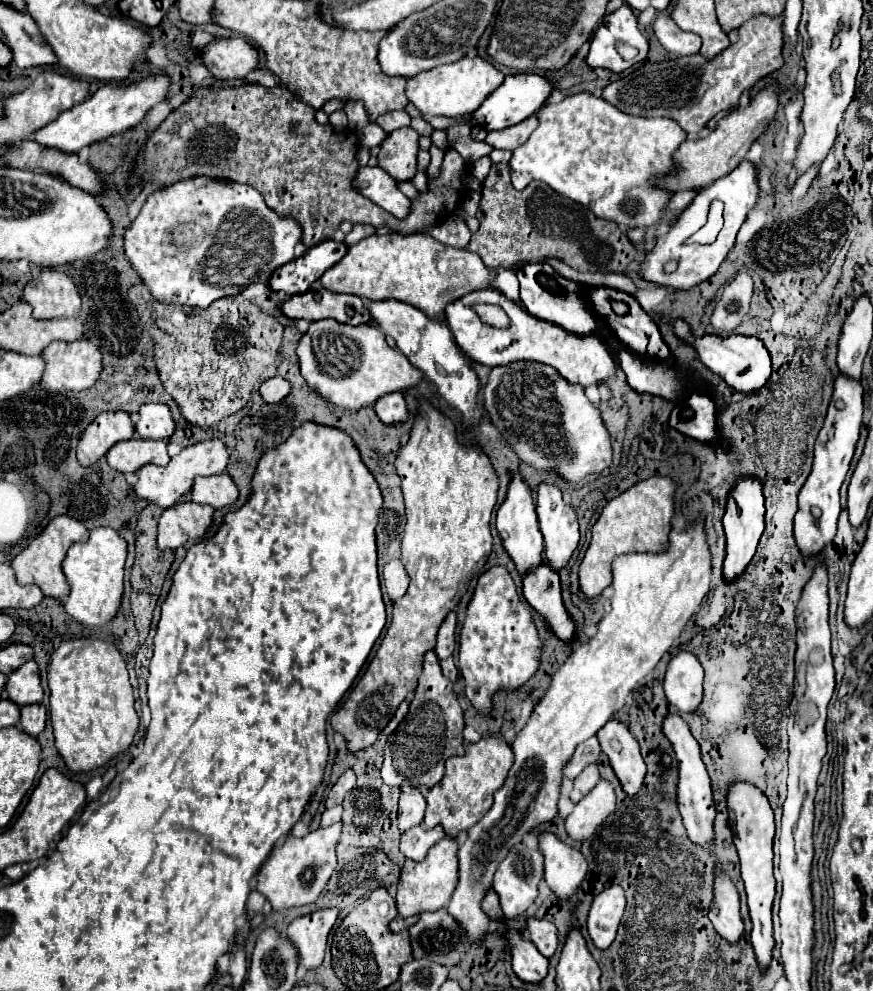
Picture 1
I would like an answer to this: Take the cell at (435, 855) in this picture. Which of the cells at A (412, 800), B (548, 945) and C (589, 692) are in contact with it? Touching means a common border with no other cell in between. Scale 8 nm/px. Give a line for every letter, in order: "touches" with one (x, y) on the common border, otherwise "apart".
A: apart
B: apart
C: touches (457, 874)

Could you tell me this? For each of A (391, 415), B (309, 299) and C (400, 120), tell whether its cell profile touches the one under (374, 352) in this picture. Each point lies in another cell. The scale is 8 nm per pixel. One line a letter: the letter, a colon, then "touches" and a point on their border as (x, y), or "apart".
A: touches (386, 394)
B: touches (341, 322)
C: apart

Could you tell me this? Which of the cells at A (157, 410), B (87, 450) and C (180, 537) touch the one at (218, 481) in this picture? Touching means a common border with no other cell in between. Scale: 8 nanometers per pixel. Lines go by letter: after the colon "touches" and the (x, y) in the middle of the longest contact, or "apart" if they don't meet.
A: apart
B: apart
C: touches (203, 504)

